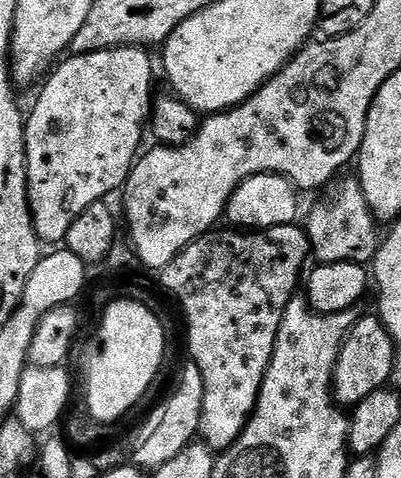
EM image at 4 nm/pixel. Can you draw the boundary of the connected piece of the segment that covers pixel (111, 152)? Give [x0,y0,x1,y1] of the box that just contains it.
[26,47,156,244]

